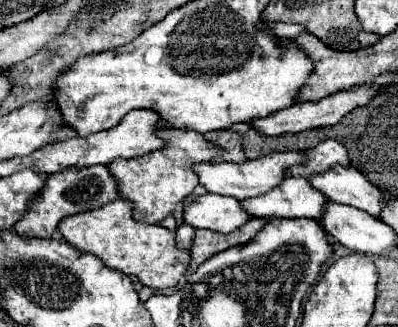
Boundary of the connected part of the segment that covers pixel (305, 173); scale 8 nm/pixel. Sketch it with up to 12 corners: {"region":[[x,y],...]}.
{"region":[[327,139],[309,151],[291,177],[313,177],[351,165],[347,147]]}

